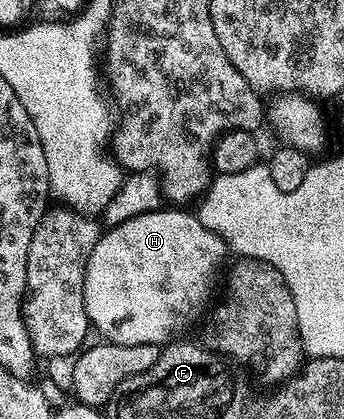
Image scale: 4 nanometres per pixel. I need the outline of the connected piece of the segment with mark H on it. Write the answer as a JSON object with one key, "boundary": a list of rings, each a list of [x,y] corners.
{"boundary":[[[162,207],[112,225],[100,236],[97,247],[93,247],[85,271],[85,311],[88,322],[110,344],[149,343],[163,347],[174,338],[171,337],[174,333],[189,328],[199,316],[204,316],[211,280],[218,275],[223,260],[229,257],[229,250],[222,238],[207,230],[194,212],[182,213],[179,209],[182,208]]]}

